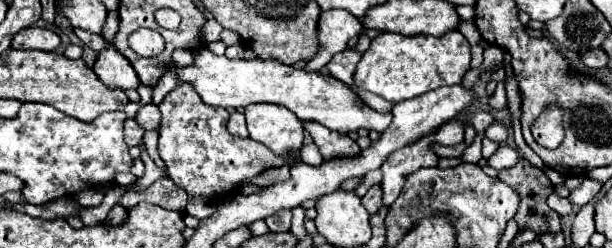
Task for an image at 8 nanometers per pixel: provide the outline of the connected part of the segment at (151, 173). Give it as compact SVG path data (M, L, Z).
M143 141L140 142L139 147L142 150L140 158L143 162L145 162L145 174L143 174L143 178L139 180L139 192L143 192L143 190L147 190L147 188L149 188L155 180L165 178L165 176L167 176L167 172L155 166L155 162L153 162L153 160L149 157L149 154L145 152Z

